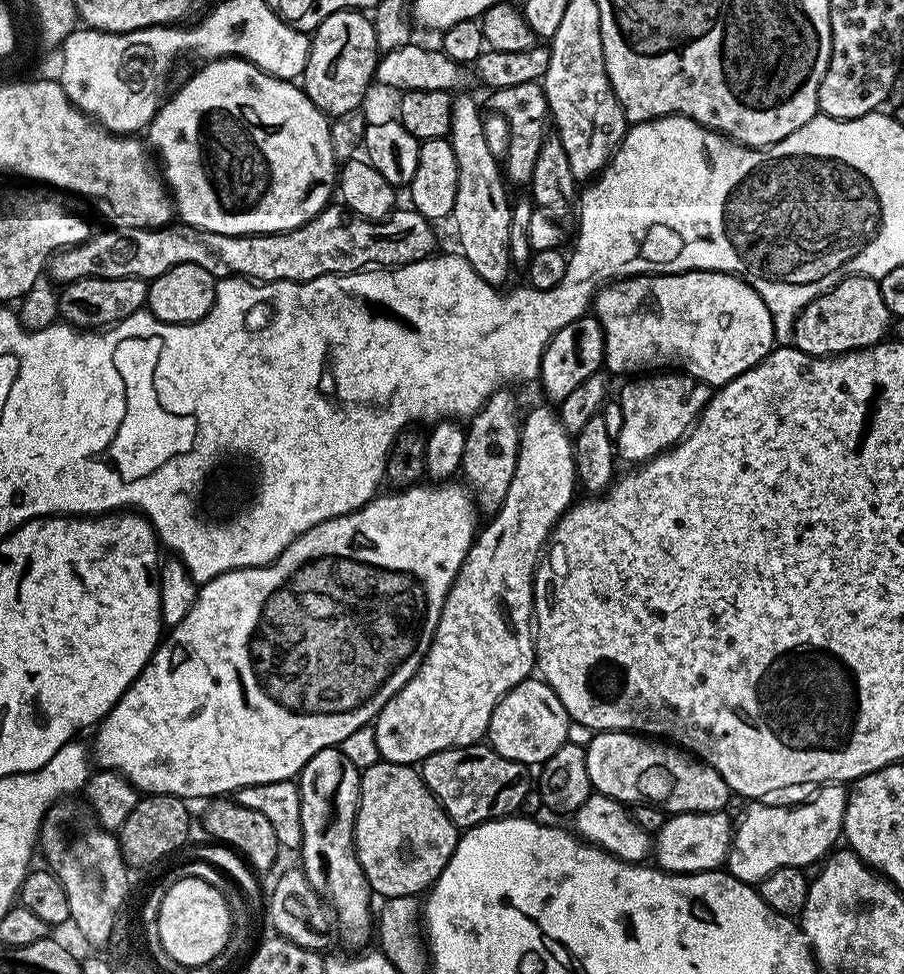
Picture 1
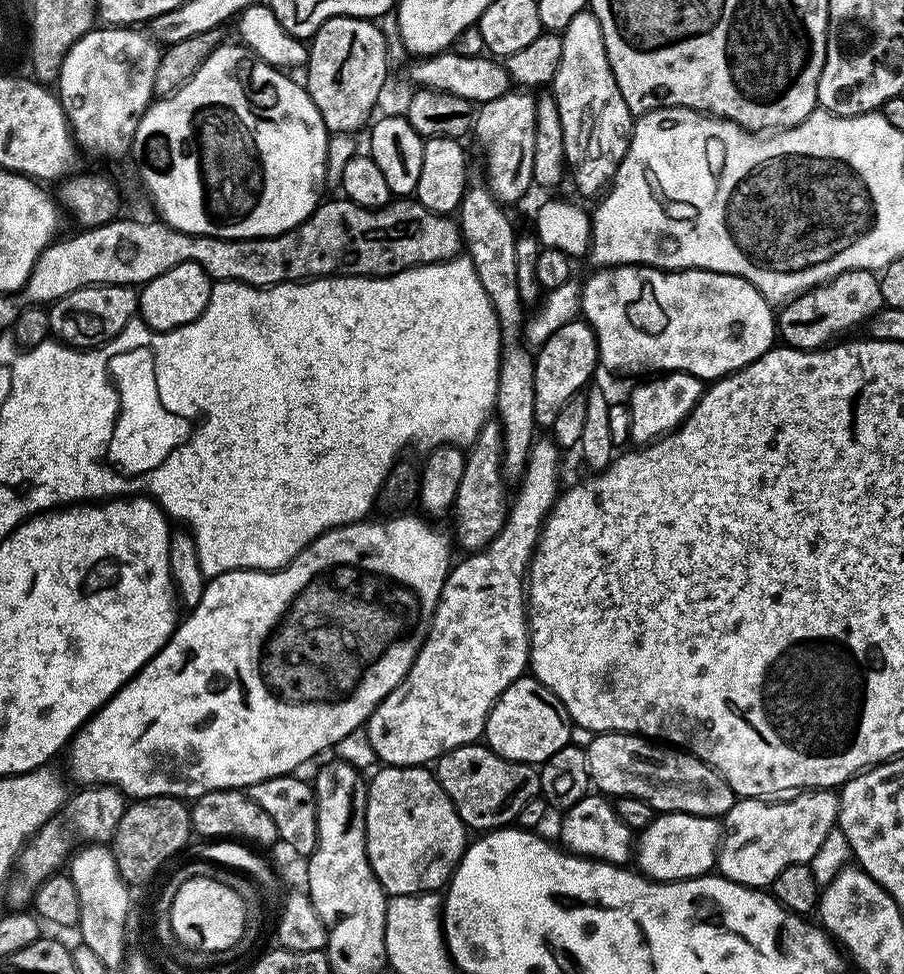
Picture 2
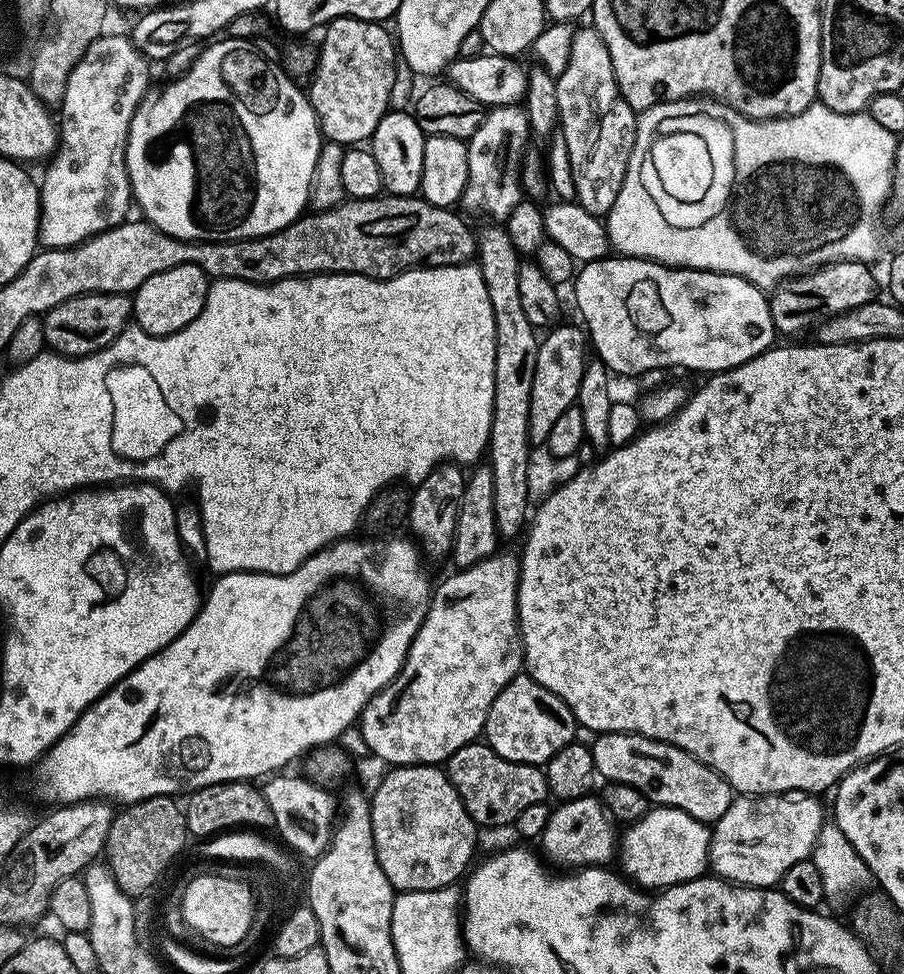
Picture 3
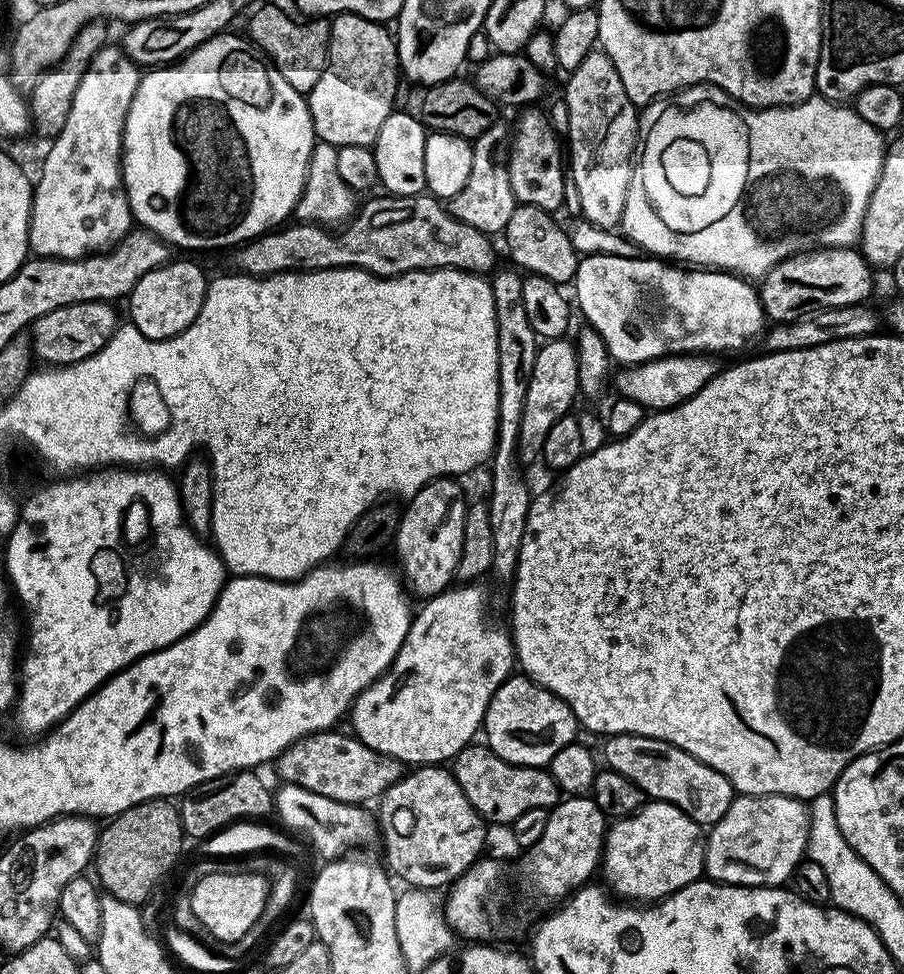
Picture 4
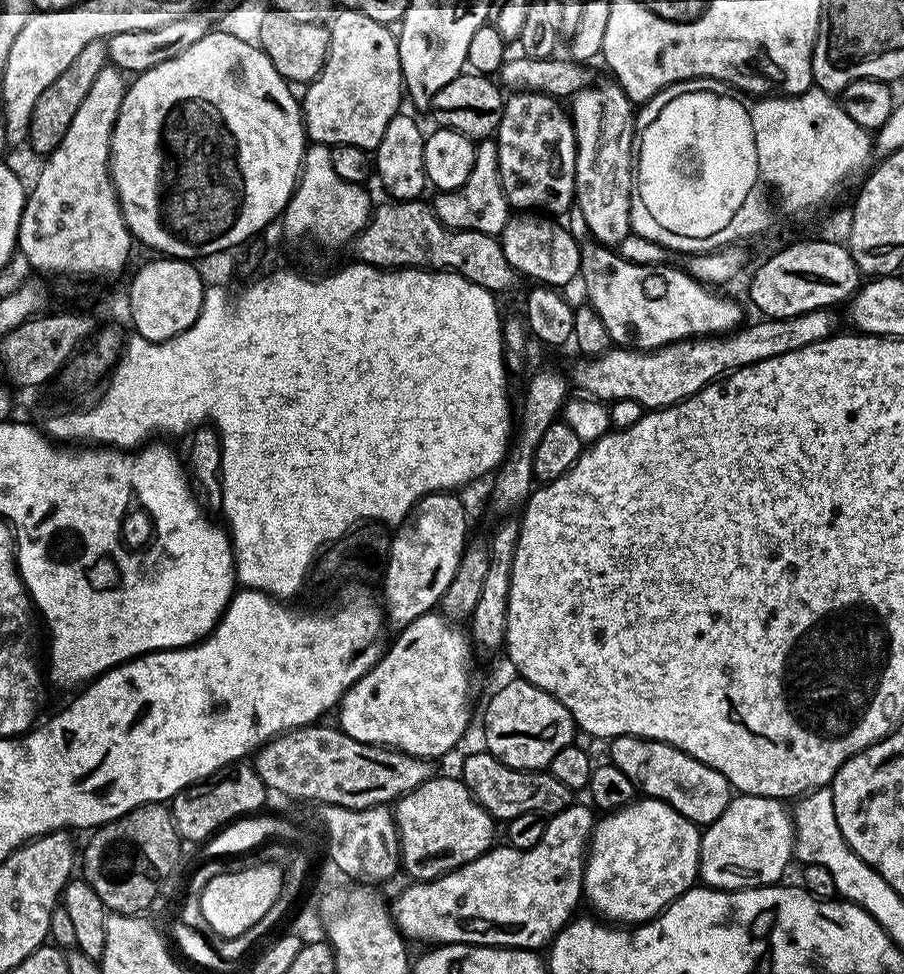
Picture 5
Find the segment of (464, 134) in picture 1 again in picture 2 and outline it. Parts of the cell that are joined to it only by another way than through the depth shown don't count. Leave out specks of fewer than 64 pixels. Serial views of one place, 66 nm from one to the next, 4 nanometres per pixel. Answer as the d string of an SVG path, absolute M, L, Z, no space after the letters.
M469 187L460 199L458 223L466 255L474 262L478 282L492 303L500 327L500 369L496 391L495 419L500 422L504 435L504 457L502 470L509 485L519 485L524 478L528 456L538 436L538 425L534 418L534 366L533 349L524 345L526 341L526 306L518 294L518 269L514 262L514 246L518 235L512 229L512 220L507 216L505 205L493 198L487 187Z

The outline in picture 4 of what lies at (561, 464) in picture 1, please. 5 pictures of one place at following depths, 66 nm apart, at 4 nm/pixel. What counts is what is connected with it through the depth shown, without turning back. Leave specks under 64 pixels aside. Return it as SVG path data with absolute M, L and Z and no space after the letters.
M476 584L456 587L429 596L421 608L419 605L394 662L370 687L362 690L350 709L352 730L358 740L370 746L370 750L386 753L410 766L443 765L473 743L481 731L480 719L490 706L490 698L494 698L498 686L513 675L517 663L511 635L488 621L488 600L483 590Z

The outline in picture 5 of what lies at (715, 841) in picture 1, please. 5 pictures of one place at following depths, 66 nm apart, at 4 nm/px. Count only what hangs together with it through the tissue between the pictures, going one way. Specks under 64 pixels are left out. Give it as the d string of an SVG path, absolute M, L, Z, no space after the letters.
M637 798L622 810L601 815L588 842L583 899L592 903L597 917L620 926L656 919L697 883L701 835L697 825L661 800Z

